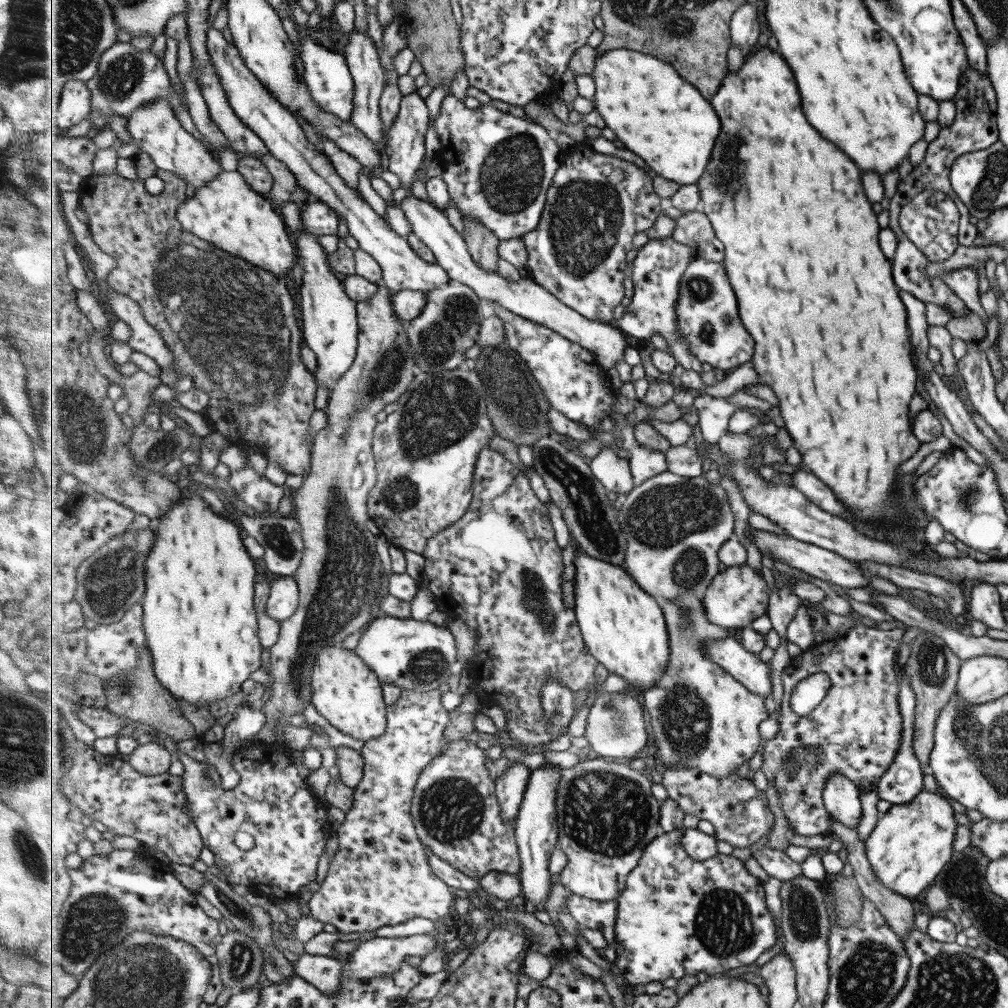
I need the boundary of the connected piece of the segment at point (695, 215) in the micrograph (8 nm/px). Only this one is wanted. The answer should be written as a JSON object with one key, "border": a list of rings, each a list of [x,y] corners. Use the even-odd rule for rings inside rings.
{"border":[[[701,210],[687,211],[677,218],[673,238],[680,244],[687,244],[696,258],[708,258],[723,264],[726,258],[726,247],[716,236],[713,223]]]}

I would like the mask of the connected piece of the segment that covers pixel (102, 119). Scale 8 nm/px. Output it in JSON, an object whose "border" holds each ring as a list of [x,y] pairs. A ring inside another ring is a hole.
{"border":[[[117,42],[101,57],[98,74],[87,81],[87,86],[91,89],[92,106],[89,123],[85,127],[93,126],[99,130],[109,127],[111,115],[121,115],[129,119],[137,109],[165,97],[173,105],[181,124],[193,136],[204,140],[201,130],[195,126],[195,120],[191,120],[185,97],[182,98],[171,86],[171,78],[163,66],[163,58],[155,56],[149,50],[141,51],[129,43]]]}

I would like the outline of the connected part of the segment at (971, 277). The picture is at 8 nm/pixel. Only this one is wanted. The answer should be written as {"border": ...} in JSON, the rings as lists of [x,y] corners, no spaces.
{"border":[[[964,267],[960,270],[941,274],[941,283],[944,283],[954,296],[963,302],[967,310],[977,314],[979,318],[987,323],[987,316],[984,314],[978,300],[978,278],[975,270],[971,267]]]}

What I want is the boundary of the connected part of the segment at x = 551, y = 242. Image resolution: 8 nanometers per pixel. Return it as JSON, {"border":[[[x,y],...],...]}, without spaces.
{"border":[[[587,142],[574,144],[569,149],[563,150],[562,155],[561,168],[557,171],[553,179],[553,186],[549,189],[547,204],[545,205],[543,217],[541,217],[540,226],[532,232],[529,232],[528,235],[523,238],[529,256],[528,266],[530,269],[530,278],[540,286],[543,286],[546,290],[549,290],[551,294],[557,296],[566,306],[577,310],[577,312],[586,318],[605,323],[614,323],[613,316],[615,316],[615,314],[613,314],[613,312],[615,312],[615,308],[621,305],[623,298],[625,298],[623,280],[627,278],[627,274],[625,274],[627,264],[629,264],[629,262],[627,262],[627,252],[633,250],[636,235],[639,232],[648,232],[657,222],[661,211],[663,211],[661,210],[661,196],[656,192],[653,175],[647,173],[645,168],[639,168],[637,164],[633,164],[633,162],[628,162],[617,156],[599,154],[599,152],[595,152]]]}

